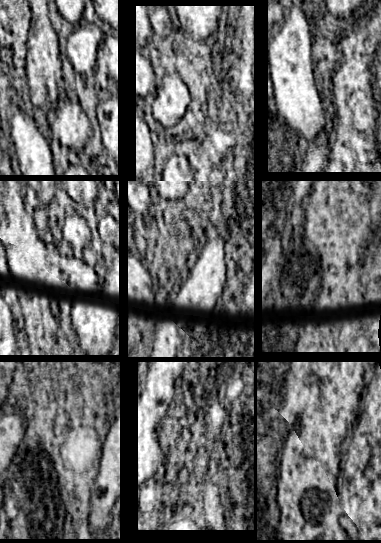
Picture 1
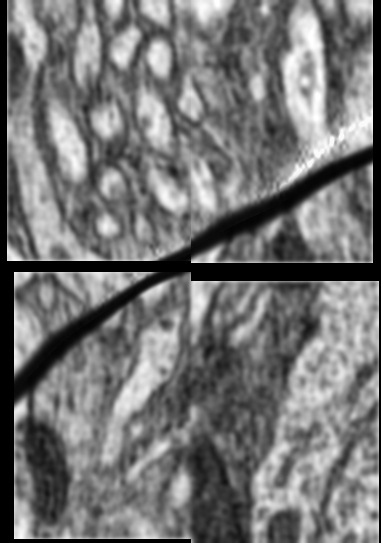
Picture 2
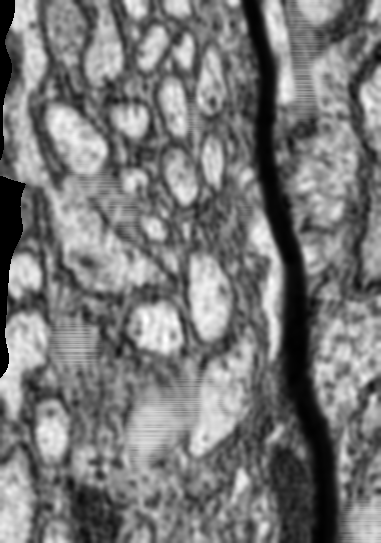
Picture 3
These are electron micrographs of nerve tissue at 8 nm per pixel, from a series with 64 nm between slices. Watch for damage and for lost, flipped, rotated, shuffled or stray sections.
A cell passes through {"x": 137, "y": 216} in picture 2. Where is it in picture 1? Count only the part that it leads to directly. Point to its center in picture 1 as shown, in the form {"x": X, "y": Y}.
{"x": 110, "y": 232}

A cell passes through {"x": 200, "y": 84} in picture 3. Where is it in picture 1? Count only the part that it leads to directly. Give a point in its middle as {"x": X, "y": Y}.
{"x": 171, "y": 104}

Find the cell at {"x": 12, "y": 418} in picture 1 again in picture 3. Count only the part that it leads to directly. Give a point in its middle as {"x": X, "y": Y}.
{"x": 53, "y": 436}

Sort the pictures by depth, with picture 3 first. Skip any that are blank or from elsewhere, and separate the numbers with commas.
3, 2, 1

